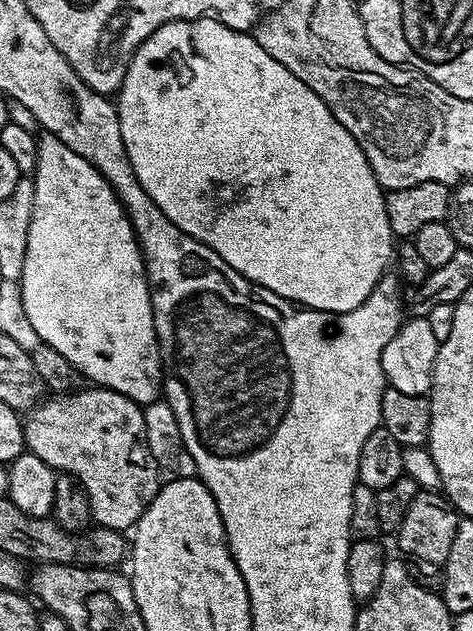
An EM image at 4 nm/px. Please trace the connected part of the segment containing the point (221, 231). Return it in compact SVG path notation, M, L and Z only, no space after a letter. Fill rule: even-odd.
M212 16L161 24L159 30L155 30L155 34L147 37L135 50L121 90L116 93L115 107L123 146L127 146L127 158L135 178L139 178L139 186L147 190L151 202L155 202L155 206L159 206L159 210L163 210L163 214L183 230L183 234L191 234L191 238L211 246L211 250L215 250L231 270L285 300L303 308L313 308L316 312L350 312L377 289L377 283L386 275L388 268L385 267L388 264L390 267L395 256L395 237L385 205L386 189L375 178L359 142L355 142L335 114L331 114L327 102L323 102L311 86L299 82L283 62L275 62L275 58L259 46L256 35L231 30L231 26L223 26L223 22Z

